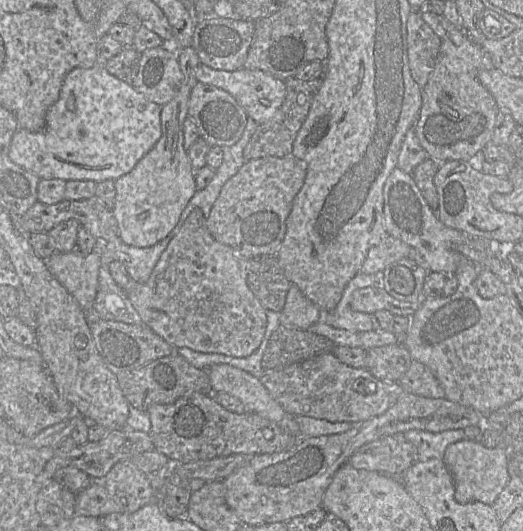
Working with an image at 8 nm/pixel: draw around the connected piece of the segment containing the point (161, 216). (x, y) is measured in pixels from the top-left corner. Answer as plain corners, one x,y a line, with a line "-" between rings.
192,46
178,50
178,62
183,74
183,82
177,95
161,110
161,137
154,147
145,154
127,174
115,180
115,203
113,216
118,225
119,237
129,246
146,248
163,240
177,225
188,202
197,192
195,171
191,165
188,151
184,148
183,123
188,116
188,103
192,88
198,83
196,68
200,59

